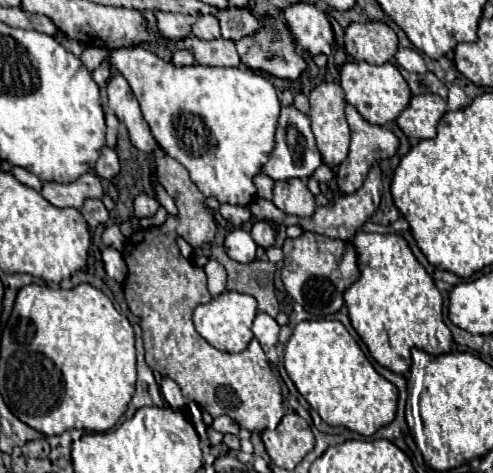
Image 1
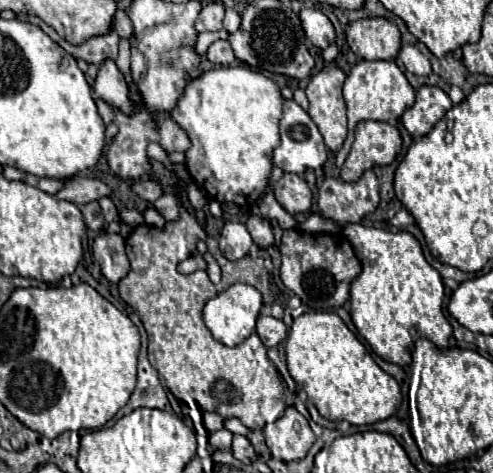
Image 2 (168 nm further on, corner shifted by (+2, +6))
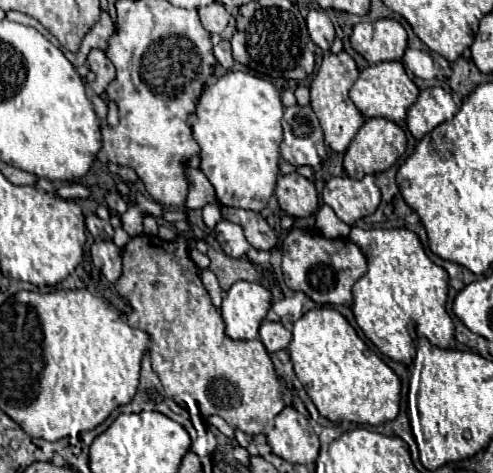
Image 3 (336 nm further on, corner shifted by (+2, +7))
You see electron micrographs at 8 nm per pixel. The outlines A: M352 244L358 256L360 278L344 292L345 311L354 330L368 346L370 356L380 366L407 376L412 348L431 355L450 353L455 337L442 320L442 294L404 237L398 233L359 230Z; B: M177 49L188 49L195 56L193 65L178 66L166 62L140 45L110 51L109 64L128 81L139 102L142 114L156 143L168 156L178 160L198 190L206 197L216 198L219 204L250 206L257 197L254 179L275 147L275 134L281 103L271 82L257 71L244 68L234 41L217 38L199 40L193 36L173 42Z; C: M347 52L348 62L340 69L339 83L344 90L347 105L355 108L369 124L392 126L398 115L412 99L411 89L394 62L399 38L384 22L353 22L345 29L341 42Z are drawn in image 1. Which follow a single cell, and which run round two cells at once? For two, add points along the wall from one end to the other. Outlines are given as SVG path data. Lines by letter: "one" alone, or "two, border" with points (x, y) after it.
A: one
B: two, border (196, 63), (218, 66), (241, 66)
C: two, border (350, 59), (367, 61), (376, 65), (390, 60), (393, 61)

